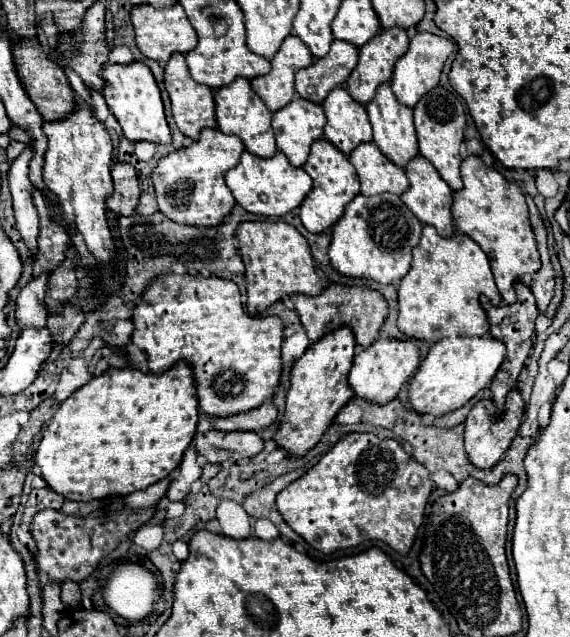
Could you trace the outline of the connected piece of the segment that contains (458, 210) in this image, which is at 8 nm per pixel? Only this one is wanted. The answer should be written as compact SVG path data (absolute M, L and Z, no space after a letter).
M473 154L461 162L461 178L463 188L459 192L453 192L453 220L457 224L457 230L471 236L487 254L495 284L503 300L511 304L517 300L513 290L515 280L527 280L527 276L537 272L541 266L535 236L529 224L525 196L515 182L505 180L499 172L495 172L495 168L483 164L483 160Z

